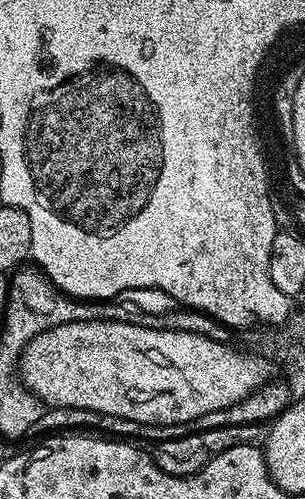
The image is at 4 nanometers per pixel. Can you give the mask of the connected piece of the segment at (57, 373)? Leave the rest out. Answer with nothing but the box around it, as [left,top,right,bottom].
[17,321,272,425]

